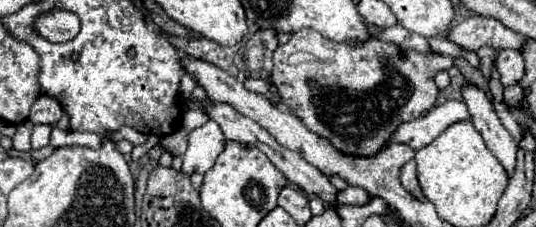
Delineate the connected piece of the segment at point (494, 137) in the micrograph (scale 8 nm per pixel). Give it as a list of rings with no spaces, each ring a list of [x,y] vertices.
[[[475,85],[463,87],[463,99],[469,107],[471,121],[475,129],[483,135],[485,145],[489,151],[499,159],[499,163],[505,167],[507,175],[513,175],[515,171],[515,159],[517,159],[517,143],[507,133],[507,129],[501,125],[491,99]]]

